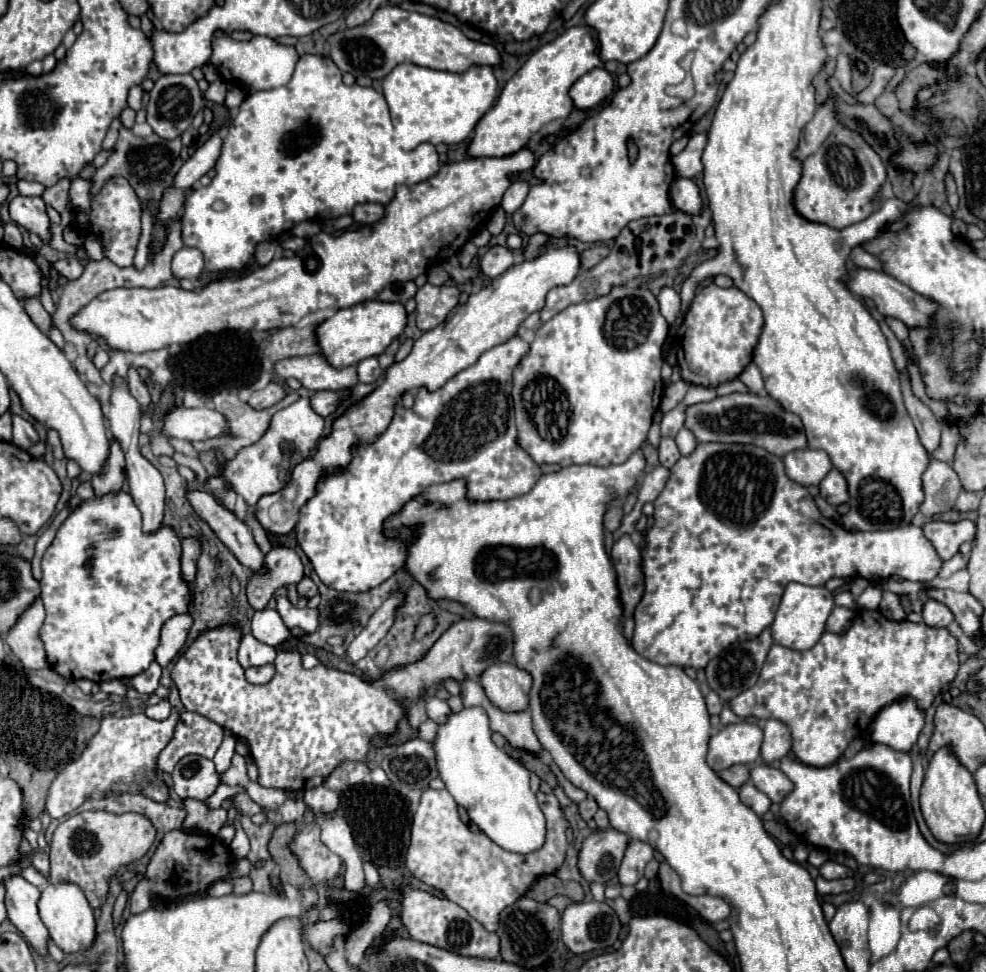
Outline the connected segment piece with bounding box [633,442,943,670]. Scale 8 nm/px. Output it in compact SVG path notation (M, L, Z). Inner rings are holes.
M721 442L697 444L691 454L681 456L675 462L675 466L671 466L669 480L667 480L663 492L653 502L653 506L655 506L653 524L647 530L645 548L641 548L641 570L645 574L645 592L633 614L633 618L635 618L633 650L639 656L643 656L651 662L663 664L663 666L681 666L681 668L691 666L691 668L699 670L699 668L705 668L709 664L709 660L713 660L713 656L717 656L717 652L723 652L729 644L757 638L767 626L771 626L775 612L779 608L783 590L789 582L825 586L825 582L831 578L849 578L849 580L865 578L873 584L881 584L889 576L901 576L903 580L911 580L911 582L931 582L943 564L943 560L935 552L933 544L925 538L925 534L919 526L907 524L905 528L893 528L893 530L885 530L885 532L847 532L837 522L825 518L819 512L813 496L809 494L809 490L805 486L793 482L785 474L785 466L783 466L781 458L773 456L771 452L765 452L765 448L757 448L751 444L721 444Z

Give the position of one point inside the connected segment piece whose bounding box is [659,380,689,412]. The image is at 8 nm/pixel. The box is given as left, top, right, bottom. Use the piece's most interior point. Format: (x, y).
(674, 393)

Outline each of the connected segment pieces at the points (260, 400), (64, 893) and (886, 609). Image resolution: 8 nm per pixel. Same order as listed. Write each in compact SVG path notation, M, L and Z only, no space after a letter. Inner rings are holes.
M271 382L267 388L257 390L257 392L251 394L251 398L249 398L249 406L255 408L255 410L263 410L263 408L269 408L269 406L281 402L281 400L285 398L285 394L287 394L287 392L285 392L285 388L283 388L281 384Z
M49 884L41 898L39 898L39 914L43 924L49 930L51 940L65 952L65 954L75 954L79 950L89 950L95 942L95 918L93 910L81 892L79 886L75 884Z
M883 591L879 612L889 620L905 620L907 614L899 604L899 596L889 591Z

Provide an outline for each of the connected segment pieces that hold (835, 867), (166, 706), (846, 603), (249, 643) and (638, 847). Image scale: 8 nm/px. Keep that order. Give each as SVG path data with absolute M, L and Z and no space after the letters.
M825 862L821 868L819 868L819 874L827 880L833 880L833 878L845 878L845 876L851 876L853 872L847 868L847 866L841 866L837 862Z
M163 700L163 702L155 704L155 706L147 706L145 708L145 716L151 718L151 720L157 720L157 722L167 720L169 714L171 714L171 704L167 700Z
M837 592L835 594L835 604L837 606L843 606L843 608L857 608L857 602L855 602L855 596L851 592Z
M245 634L241 638L241 644L239 644L239 664L243 668L273 664L275 656L277 656L277 650L273 646L267 646L267 644L259 642L253 634Z
M633 840L629 844L629 848L625 852L625 858L621 862L621 868L617 872L619 884L621 886L631 886L631 876L635 876L635 878L643 876L643 868L649 860L653 860L653 854L655 854L655 850L649 844Z

